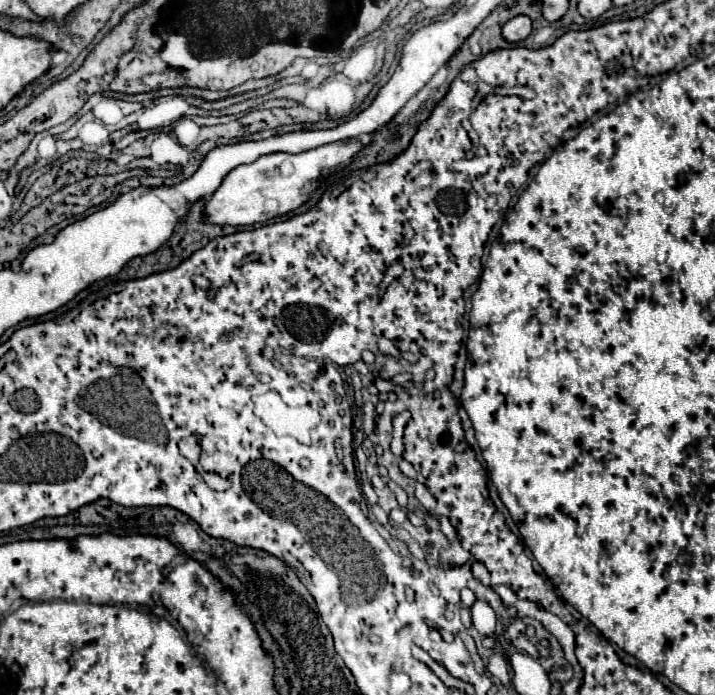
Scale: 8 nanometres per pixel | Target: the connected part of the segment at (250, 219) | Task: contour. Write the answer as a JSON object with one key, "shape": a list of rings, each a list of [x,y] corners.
{"shape":[[[361,140],[333,142],[299,154],[275,152],[269,156],[261,156],[253,164],[237,166],[223,178],[219,190],[215,190],[215,194],[209,200],[205,200],[203,220],[211,224],[247,226],[267,222],[275,216],[283,216],[307,202],[319,186],[319,182],[335,174],[337,170],[345,168],[359,150]]]}

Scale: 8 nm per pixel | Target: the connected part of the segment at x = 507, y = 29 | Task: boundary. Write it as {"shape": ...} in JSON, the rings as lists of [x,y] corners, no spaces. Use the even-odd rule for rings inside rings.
{"shape":[[[519,14],[503,24],[503,38],[509,42],[521,42],[531,34],[531,18]]]}

